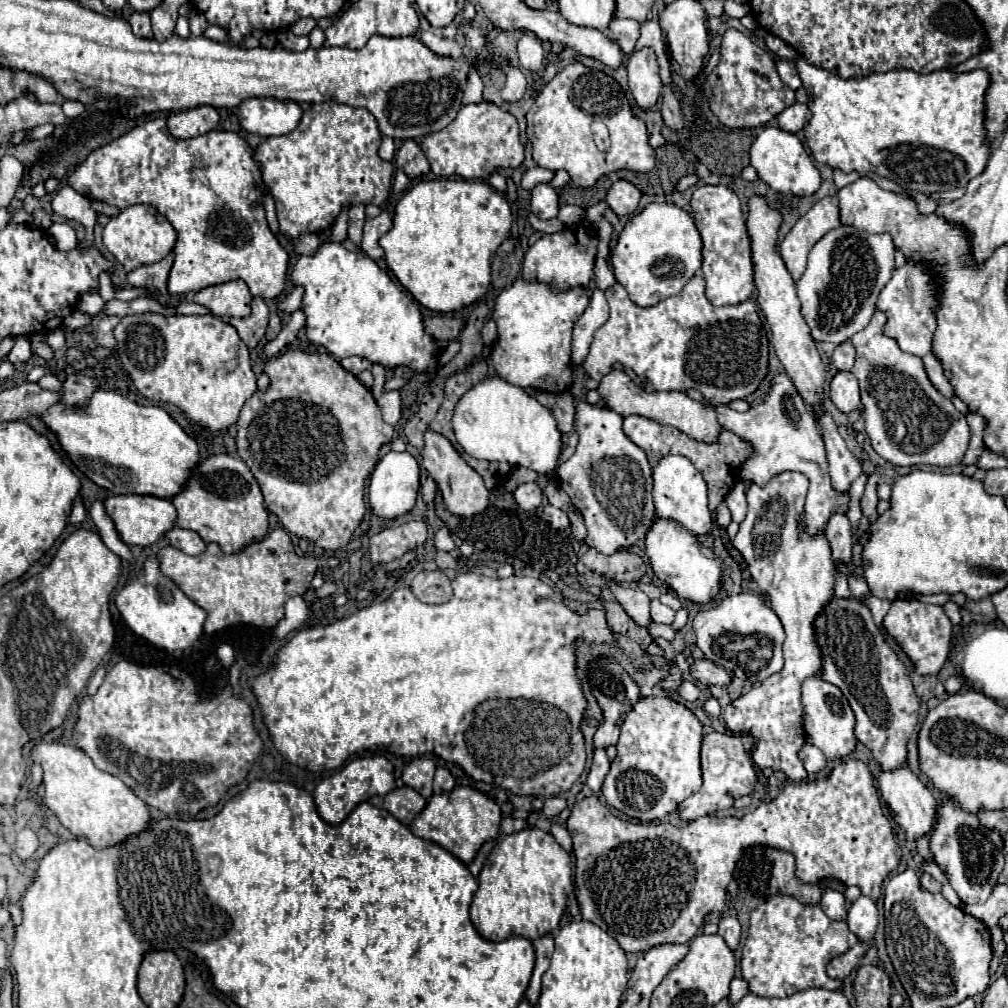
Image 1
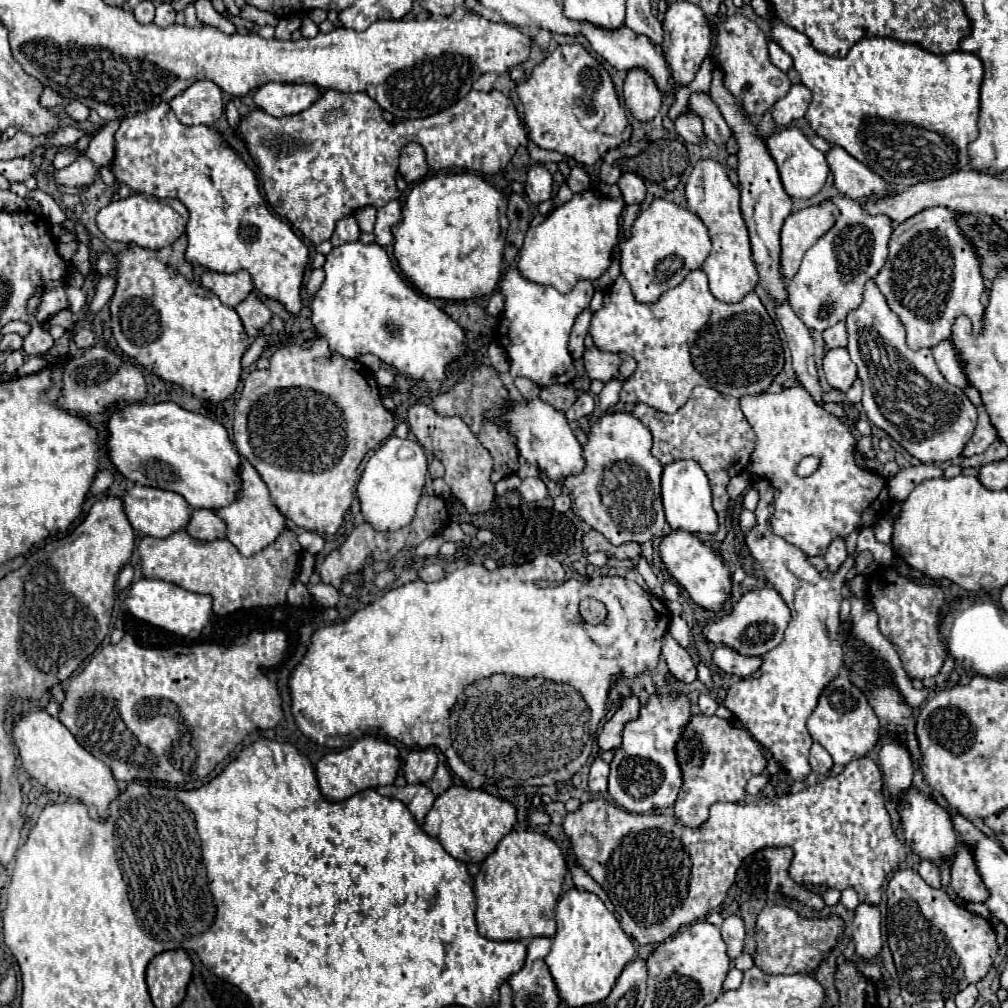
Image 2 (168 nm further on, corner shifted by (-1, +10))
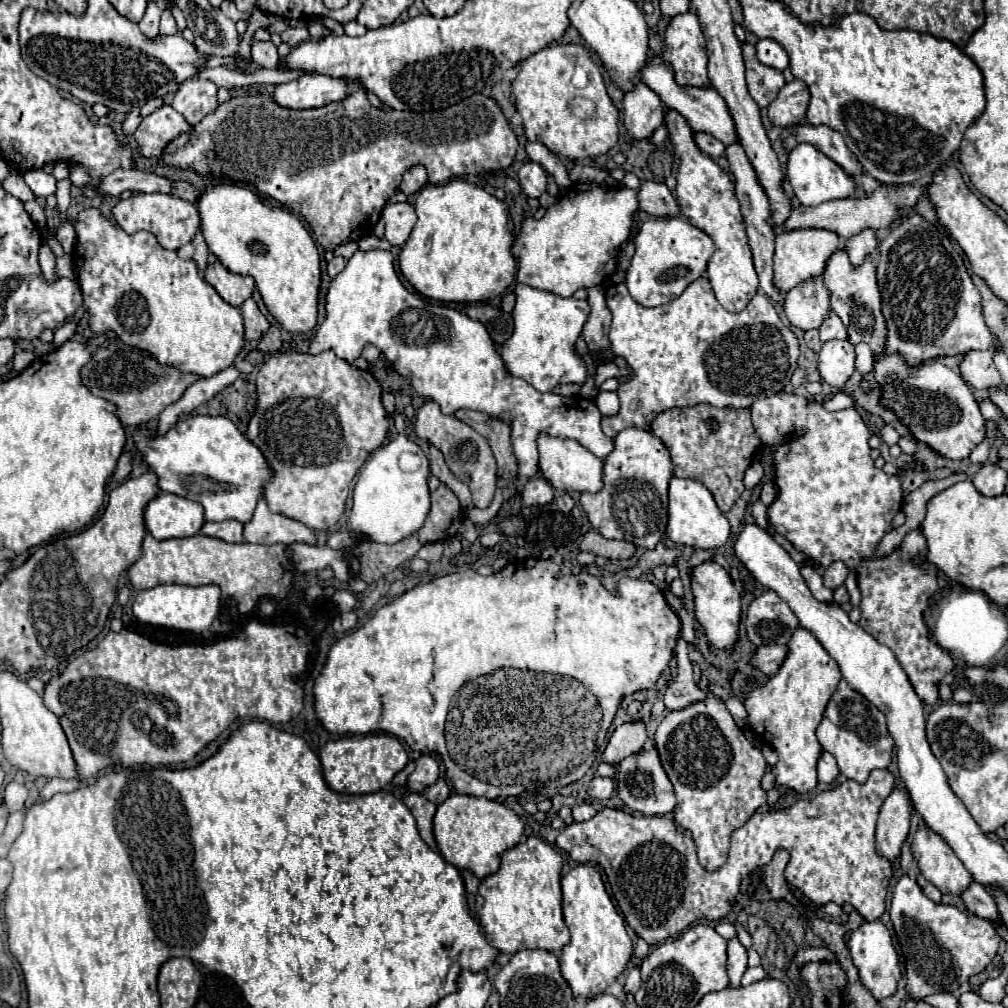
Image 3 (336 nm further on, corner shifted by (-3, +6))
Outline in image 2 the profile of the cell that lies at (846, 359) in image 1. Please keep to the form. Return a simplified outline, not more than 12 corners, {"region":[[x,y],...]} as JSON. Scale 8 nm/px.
{"region":[[838,322],[822,332],[828,348],[846,346],[846,326]]}

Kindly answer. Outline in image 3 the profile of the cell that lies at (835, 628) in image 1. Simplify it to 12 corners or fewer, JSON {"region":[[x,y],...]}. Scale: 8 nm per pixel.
{"region":[[894,788],[880,808],[876,850],[900,856],[908,836],[910,798]]}

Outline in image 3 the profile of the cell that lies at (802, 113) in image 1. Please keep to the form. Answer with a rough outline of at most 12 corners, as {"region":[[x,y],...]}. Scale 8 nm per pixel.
{"region":[[788,82],[768,106],[768,118],[780,128],[804,120],[808,86]]}

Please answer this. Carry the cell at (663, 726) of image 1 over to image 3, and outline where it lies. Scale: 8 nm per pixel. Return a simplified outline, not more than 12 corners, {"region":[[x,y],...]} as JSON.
{"region":[[658,748],[618,764],[620,800],[644,816],[676,806]]}

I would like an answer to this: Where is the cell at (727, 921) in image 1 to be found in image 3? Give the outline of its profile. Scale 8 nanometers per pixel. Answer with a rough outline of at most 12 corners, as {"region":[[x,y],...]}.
{"region":[[728,940],[728,978],[738,988],[748,954],[740,940]]}

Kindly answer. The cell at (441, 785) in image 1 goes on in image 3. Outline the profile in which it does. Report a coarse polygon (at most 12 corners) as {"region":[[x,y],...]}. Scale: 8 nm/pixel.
{"region":[[444,780],[426,790],[426,798],[442,804],[450,796]]}

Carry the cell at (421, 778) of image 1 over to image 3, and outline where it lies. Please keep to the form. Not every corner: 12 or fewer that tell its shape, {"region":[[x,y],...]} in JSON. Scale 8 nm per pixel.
{"region":[[420,756],[408,776],[412,792],[424,792],[440,776],[432,756]]}

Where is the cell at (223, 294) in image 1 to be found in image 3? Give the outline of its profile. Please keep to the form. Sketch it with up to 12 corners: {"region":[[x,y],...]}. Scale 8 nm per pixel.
{"region":[[220,262],[206,268],[204,280],[230,306],[254,292],[254,280],[228,272]]}

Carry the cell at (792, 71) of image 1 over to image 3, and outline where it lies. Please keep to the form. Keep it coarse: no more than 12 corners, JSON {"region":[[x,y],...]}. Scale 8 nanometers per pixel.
{"region":[[758,40],[758,60],[786,70],[788,54],[776,40]]}

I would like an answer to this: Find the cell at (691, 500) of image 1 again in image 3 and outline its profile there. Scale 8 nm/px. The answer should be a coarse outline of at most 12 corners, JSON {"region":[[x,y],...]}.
{"region":[[672,478],[666,534],[718,548],[730,524],[698,480]]}

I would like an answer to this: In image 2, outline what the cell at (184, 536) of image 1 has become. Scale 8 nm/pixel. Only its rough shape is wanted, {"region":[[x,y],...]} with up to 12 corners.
{"region":[[194,510],[186,532],[198,540],[226,538],[224,520]]}

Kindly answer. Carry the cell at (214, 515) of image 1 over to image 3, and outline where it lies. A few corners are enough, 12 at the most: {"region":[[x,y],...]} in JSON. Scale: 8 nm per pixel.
{"region":[[260,498],[244,542],[316,544],[304,524]]}

